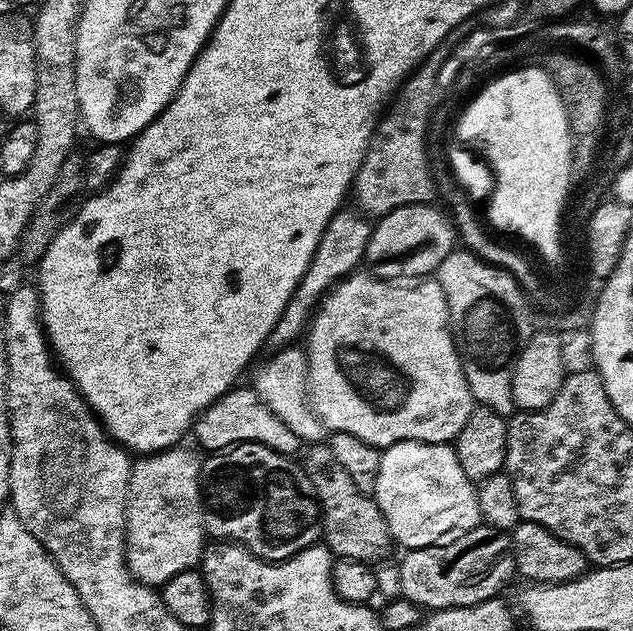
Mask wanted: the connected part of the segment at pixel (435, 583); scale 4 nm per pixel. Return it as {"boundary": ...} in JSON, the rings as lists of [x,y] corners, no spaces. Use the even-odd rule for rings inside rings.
{"boundary":[[[484,525],[462,531],[456,537],[432,547],[414,547],[404,554],[396,564],[401,586],[400,598],[430,612],[470,607],[496,599],[502,594],[500,591],[515,579],[517,570],[510,536]]]}

